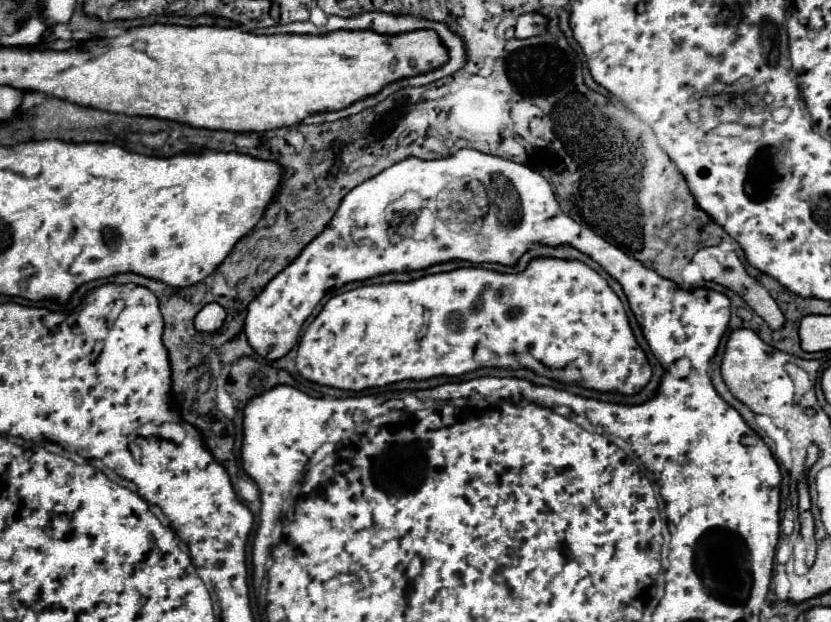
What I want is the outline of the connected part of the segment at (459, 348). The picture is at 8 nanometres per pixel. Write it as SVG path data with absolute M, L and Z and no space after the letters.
M542 257L542 259L532 259L528 263L528 267L520 273L496 273L484 267L460 267L448 273L430 273L424 275L420 279L408 281L408 283L380 283L380 285L362 285L358 289L334 295L318 313L318 317L306 327L300 343L298 343L298 353L296 353L296 369L298 373L318 385L328 385L328 387L336 387L336 389L344 389L344 391L364 391L370 387L384 387L396 381L404 381L404 379L430 379L430 377L460 377L464 373L470 373L474 369L483 367L497 367L500 369L520 369L520 357L522 355L530 355L536 361L540 361L544 367L548 369L578 369L582 375L582 381L578 385L582 385L584 389L592 389L592 391L600 391L600 393L622 393L622 395L634 395L638 393L642 387L648 385L648 381L652 379L652 367L648 363L648 359L644 361L644 351L640 349L640 345L636 343L636 337L632 333L626 309L622 305L622 301L618 299L618 295L610 289L608 281L594 271L592 267L574 261L574 259L554 259L554 257Z

